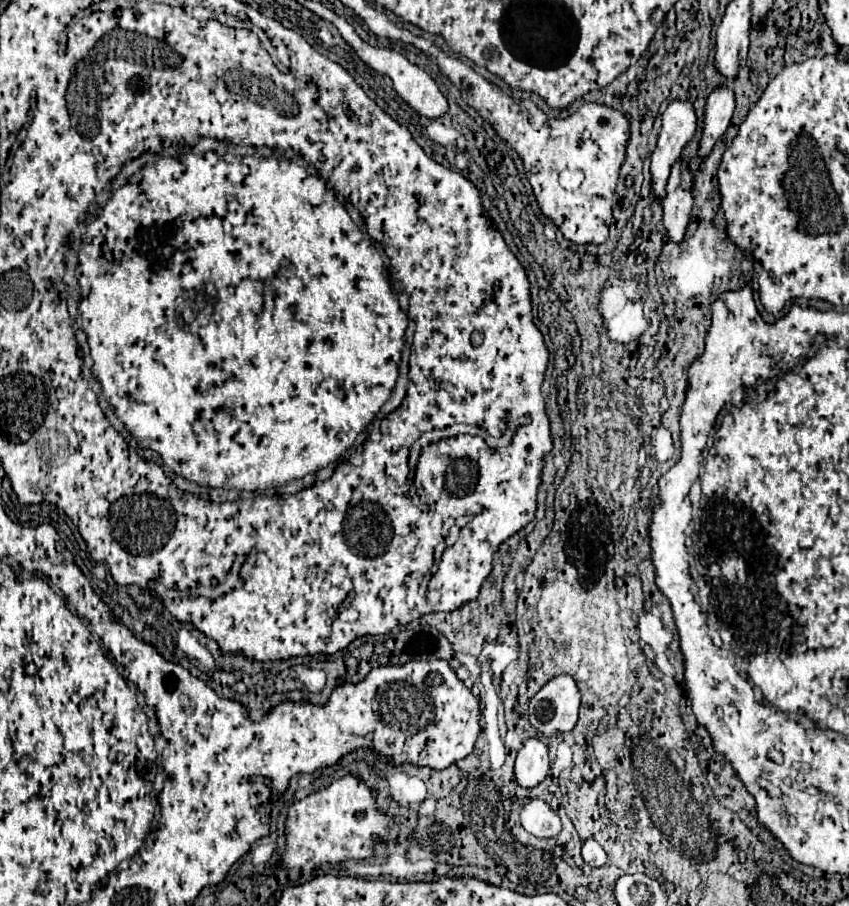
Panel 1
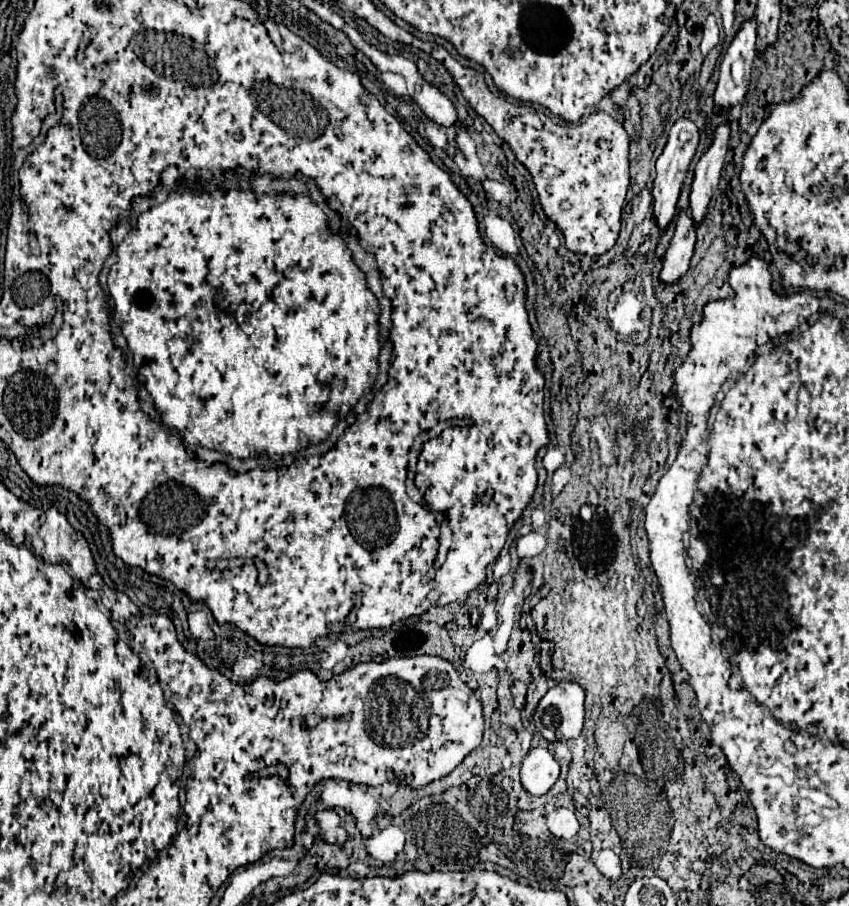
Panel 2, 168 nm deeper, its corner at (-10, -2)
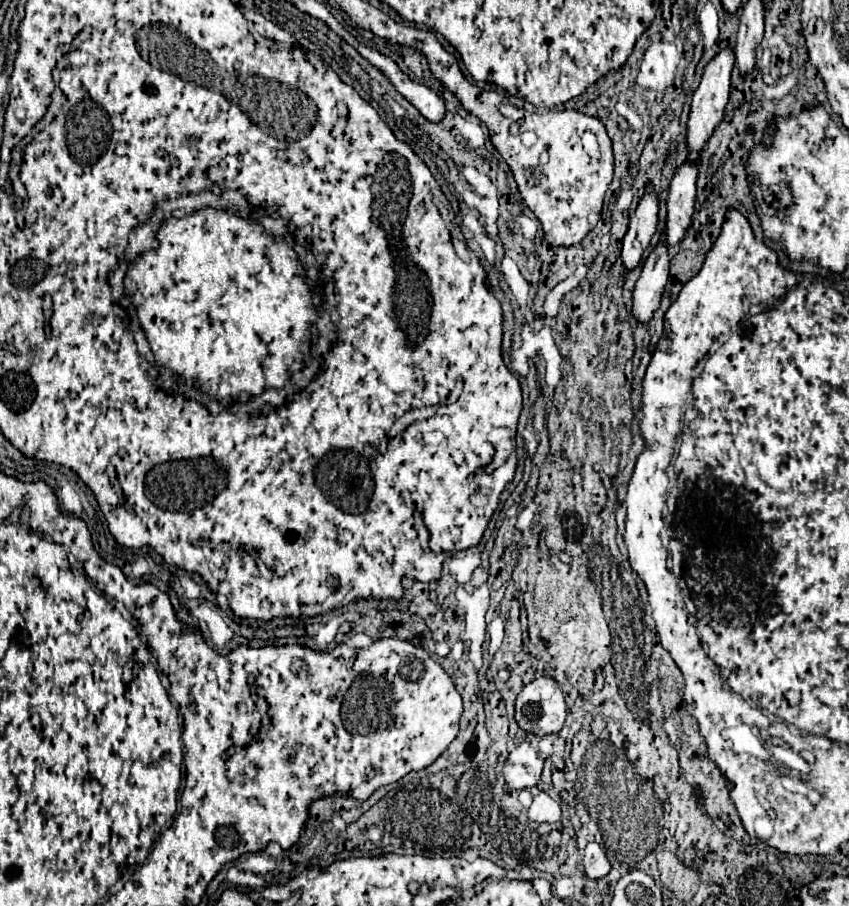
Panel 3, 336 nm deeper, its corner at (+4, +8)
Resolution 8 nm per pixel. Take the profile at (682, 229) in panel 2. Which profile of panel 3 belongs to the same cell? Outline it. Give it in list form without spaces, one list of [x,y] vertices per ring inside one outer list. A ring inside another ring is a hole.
[[[659,242],[643,264],[641,278],[633,290],[633,316],[639,322],[649,322],[653,312],[659,308],[663,288],[669,278],[669,252],[667,242]]]

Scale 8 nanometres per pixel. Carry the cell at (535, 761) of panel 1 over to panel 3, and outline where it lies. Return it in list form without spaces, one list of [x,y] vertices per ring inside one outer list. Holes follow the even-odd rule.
[[[521,742],[507,758],[503,766],[503,776],[507,784],[515,790],[535,786],[541,778],[543,760],[539,758],[537,750],[529,742]]]

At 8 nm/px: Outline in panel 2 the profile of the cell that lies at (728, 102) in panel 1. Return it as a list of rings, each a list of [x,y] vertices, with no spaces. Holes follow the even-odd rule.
[[[721,124],[715,132],[715,140],[711,148],[699,158],[695,166],[695,176],[689,194],[689,210],[695,224],[699,224],[705,218],[709,200],[717,190],[723,160],[727,156],[727,142],[729,142],[729,124]]]

